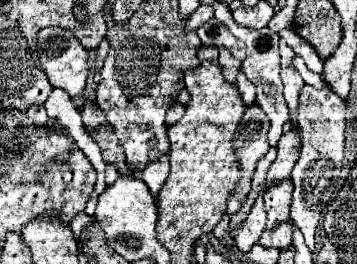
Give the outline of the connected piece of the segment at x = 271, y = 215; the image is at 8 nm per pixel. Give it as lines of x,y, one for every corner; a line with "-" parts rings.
281,179
275,185
265,189
265,209
267,209
267,229
275,227
275,223
289,219
289,205
293,193
293,179

